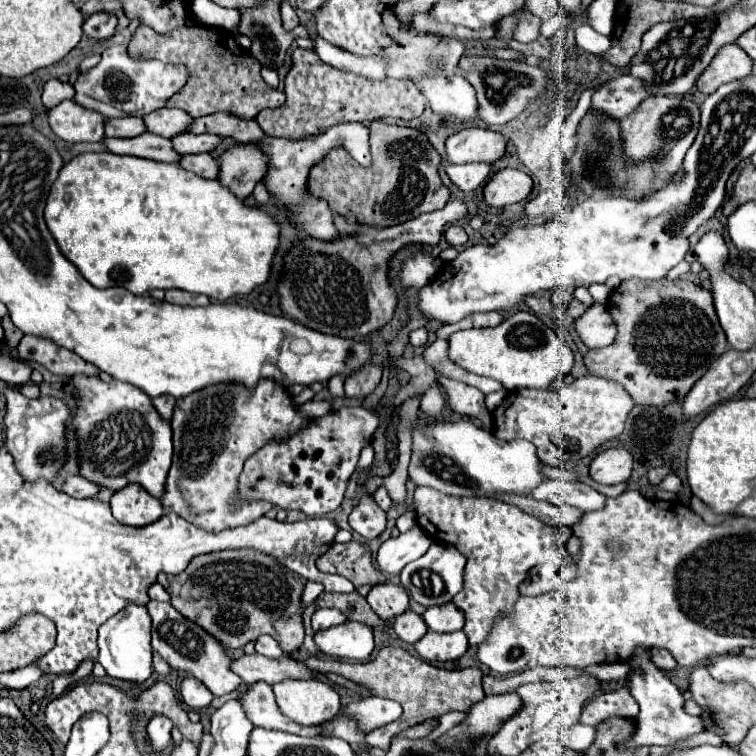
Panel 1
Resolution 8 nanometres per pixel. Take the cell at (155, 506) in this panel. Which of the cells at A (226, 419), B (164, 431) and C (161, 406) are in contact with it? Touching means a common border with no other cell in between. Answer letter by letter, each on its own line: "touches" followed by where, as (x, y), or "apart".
A: touches (162, 504)
B: touches (142, 487)
C: apart

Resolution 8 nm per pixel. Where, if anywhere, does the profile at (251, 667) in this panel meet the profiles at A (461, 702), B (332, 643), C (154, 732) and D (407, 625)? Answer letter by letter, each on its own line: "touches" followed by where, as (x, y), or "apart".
A: touches (311, 667)
B: apart
C: apart
D: apart

